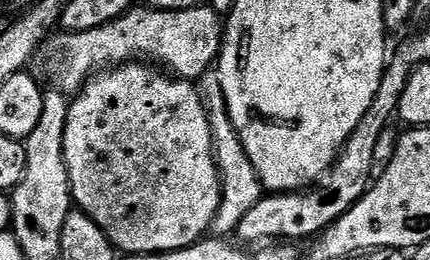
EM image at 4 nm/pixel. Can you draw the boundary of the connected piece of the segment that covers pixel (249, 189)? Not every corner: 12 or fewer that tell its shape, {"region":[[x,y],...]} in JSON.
{"region":[[219,76],[198,82],[222,194],[211,232],[232,235],[262,186],[230,123]]}

